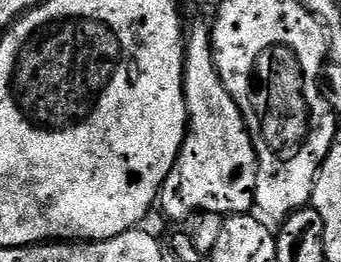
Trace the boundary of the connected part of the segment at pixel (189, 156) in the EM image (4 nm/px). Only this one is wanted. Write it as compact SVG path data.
M191 23L186 34L184 48L184 95L188 109L188 135L180 149L178 160L170 176L160 189L159 209L164 209L172 218L188 218L191 214L219 214L231 216L247 214L256 201L256 181L258 180L258 156L252 143L252 133L234 96L222 84L222 76L216 67L216 55L212 52L212 32L209 23Z

